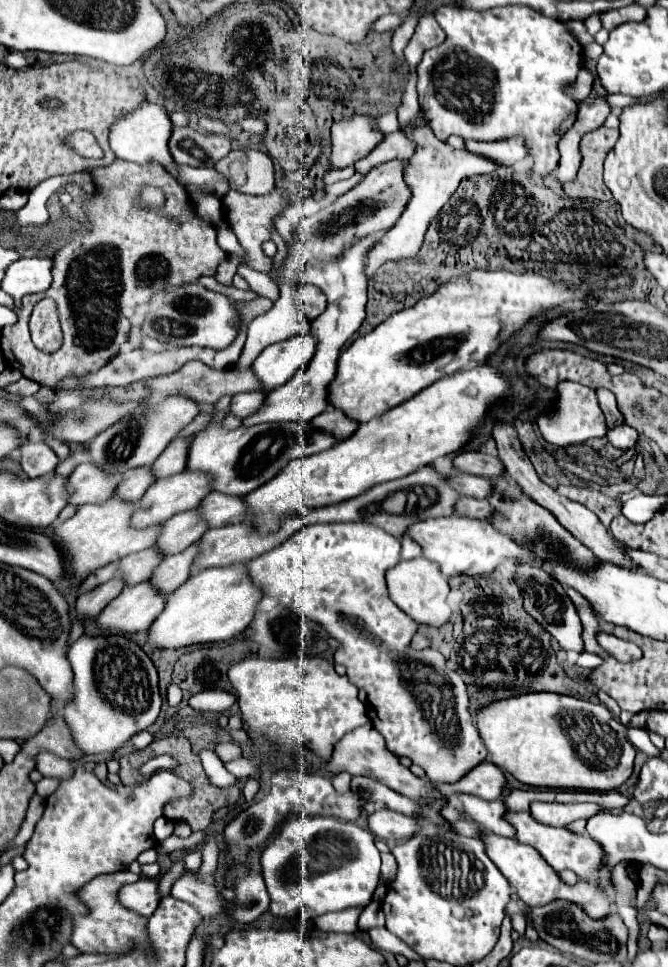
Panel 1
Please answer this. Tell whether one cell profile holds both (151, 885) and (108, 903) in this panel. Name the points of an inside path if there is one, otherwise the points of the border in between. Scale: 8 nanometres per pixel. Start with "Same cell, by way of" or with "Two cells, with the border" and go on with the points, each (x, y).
Two cells, with the border (141, 877), (137, 882), (124, 884), (118, 890), (117, 897), (118, 902), (124, 908), (133, 910), (136, 914), (145, 916), (148, 919)

